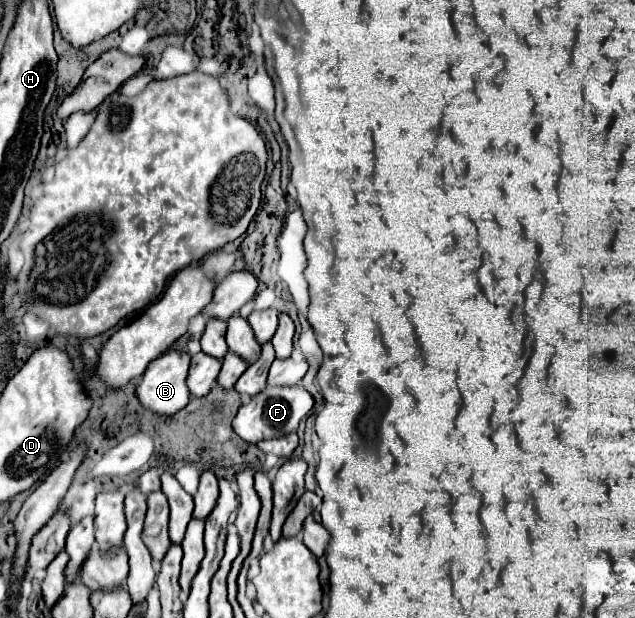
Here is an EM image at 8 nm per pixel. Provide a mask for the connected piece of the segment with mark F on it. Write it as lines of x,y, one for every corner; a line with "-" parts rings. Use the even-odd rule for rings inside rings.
300,384
298,386
266,386
266,390
252,396
248,404
240,406
232,426
242,440
246,440
248,444
258,444
260,440
278,438
278,436
294,432
300,420
312,410
312,406
314,406
314,398

